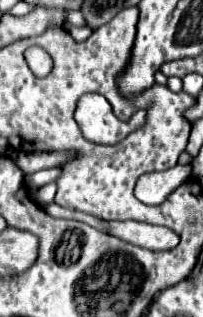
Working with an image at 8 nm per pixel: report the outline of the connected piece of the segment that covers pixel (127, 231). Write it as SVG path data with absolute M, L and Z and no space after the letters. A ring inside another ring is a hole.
M55 202L45 206L43 210L47 210L47 214L55 216L55 218L71 218L71 220L81 220L101 232L107 232L111 236L119 236L121 240L127 240L129 244L147 248L147 250L171 250L179 244L179 236L165 226L153 226L147 222L137 222L137 220L99 220L91 214L85 212L77 212L77 210L67 210L57 206Z

